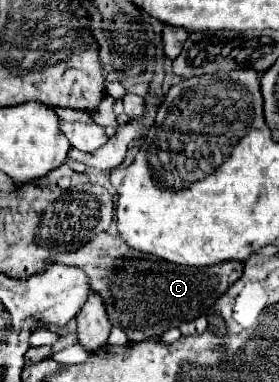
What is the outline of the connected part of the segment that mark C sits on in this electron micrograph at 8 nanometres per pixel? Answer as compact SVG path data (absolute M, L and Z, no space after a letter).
M107 232L97 234L77 252L59 254L53 262L79 266L91 278L91 290L99 292L105 300L107 314L113 326L119 326L131 342L145 340L149 336L161 336L175 322L187 322L205 314L213 302L243 274L241 260L221 262L221 266L177 266L173 262L155 258L127 246L119 236Z

